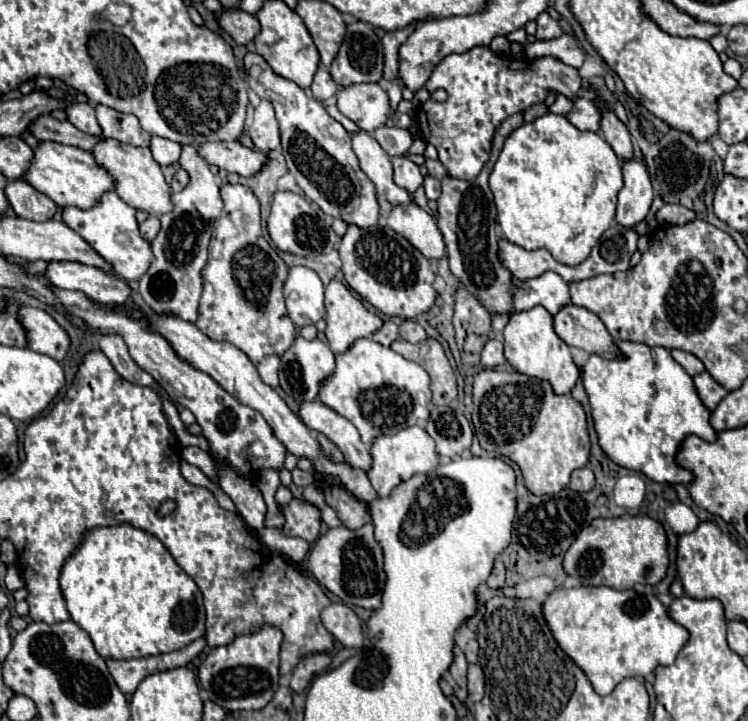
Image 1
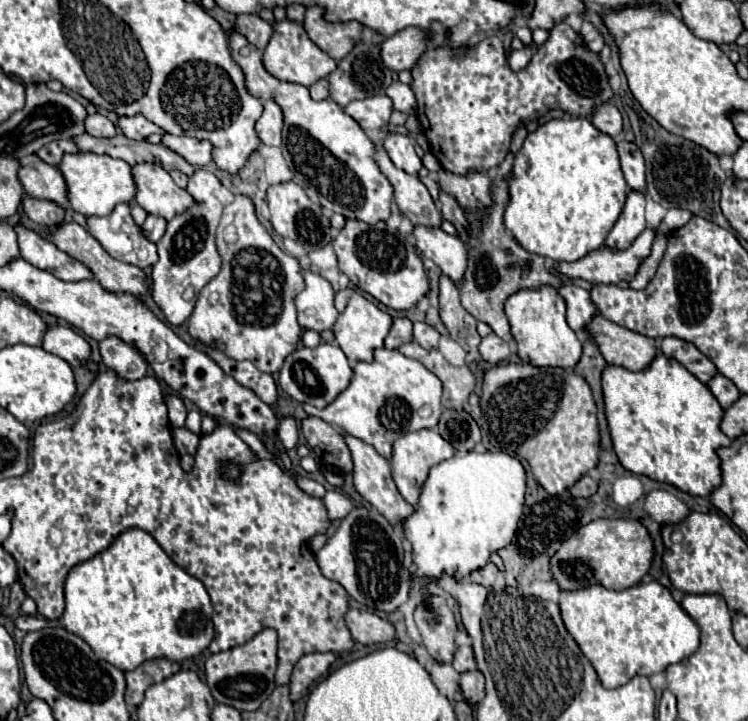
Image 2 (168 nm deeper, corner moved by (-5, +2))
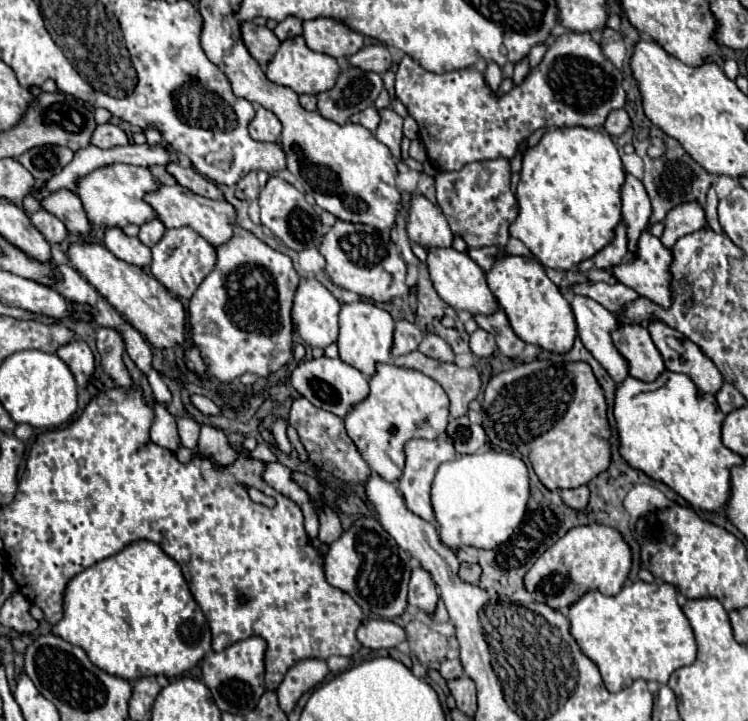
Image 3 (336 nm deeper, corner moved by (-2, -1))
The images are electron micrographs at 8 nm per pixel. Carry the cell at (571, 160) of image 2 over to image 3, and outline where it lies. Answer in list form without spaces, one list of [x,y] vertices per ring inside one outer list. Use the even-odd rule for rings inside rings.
[[[586,127],[550,129],[544,133],[542,141],[536,147],[528,149],[524,155],[520,183],[516,189],[520,213],[510,227],[510,235],[520,239],[544,267],[554,271],[568,271],[580,261],[594,257],[614,239],[614,229],[622,221],[620,191],[624,179],[626,173],[622,159],[610,135]]]

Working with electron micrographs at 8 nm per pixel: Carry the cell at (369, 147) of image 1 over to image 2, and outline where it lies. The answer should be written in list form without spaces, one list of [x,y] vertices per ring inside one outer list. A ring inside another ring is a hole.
[[[375,144],[375,162],[379,170],[387,176],[391,186],[395,188],[393,192],[395,204],[413,224],[423,224],[423,226],[441,224],[441,212],[435,208],[427,188],[421,184],[417,176],[397,170],[383,144]]]

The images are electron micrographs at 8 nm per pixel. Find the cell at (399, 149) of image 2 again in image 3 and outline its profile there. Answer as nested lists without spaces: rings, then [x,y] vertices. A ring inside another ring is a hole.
[[[384,107],[384,109],[378,109],[380,113],[380,125],[376,129],[376,139],[380,143],[384,143],[392,155],[398,159],[398,171],[406,171],[408,167],[400,161],[400,141],[402,141],[402,117],[390,109],[390,107]]]

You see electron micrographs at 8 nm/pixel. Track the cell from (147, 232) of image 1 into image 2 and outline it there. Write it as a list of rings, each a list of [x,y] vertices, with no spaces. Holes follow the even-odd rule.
[[[147,216],[145,224],[141,226],[143,228],[143,234],[151,240],[151,242],[157,242],[163,234],[165,234],[165,228],[167,228],[167,220],[161,218],[161,216]]]

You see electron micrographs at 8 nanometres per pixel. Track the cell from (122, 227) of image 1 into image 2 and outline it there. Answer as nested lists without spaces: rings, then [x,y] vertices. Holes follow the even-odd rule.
[[[117,204],[109,216],[89,216],[87,230],[117,260],[141,270],[157,262],[157,248],[147,240],[131,216],[129,204]]]

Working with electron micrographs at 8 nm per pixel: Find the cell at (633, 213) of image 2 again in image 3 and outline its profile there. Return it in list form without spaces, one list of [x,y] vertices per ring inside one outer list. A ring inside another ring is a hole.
[[[620,223],[620,225],[616,227],[616,237],[614,237],[614,241],[612,241],[610,245],[606,245],[602,251],[598,251],[592,259],[582,261],[582,263],[578,265],[578,269],[580,269],[582,273],[590,271],[592,267],[594,267],[594,269],[612,269],[612,267],[620,265],[620,263],[626,259],[626,255],[628,255],[626,227],[624,227],[624,223]]]

